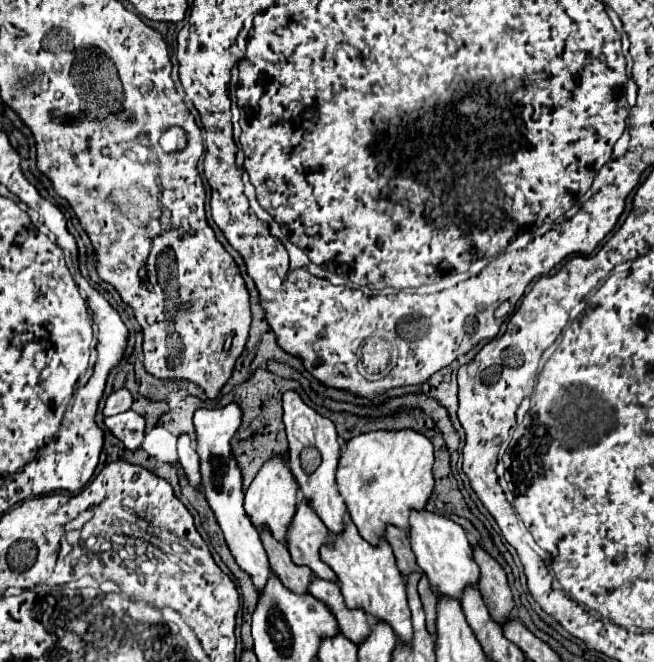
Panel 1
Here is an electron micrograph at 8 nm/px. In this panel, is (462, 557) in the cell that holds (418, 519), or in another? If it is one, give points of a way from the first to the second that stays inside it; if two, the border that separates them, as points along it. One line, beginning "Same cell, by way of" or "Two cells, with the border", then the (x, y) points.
Same cell, by way of (441, 548)

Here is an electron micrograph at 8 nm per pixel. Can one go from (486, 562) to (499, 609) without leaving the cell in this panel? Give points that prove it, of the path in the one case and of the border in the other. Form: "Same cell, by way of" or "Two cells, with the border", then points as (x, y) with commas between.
Same cell, by way of (491, 595)

